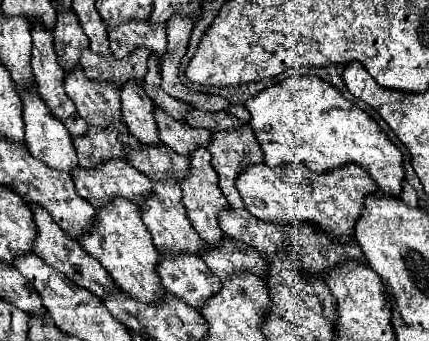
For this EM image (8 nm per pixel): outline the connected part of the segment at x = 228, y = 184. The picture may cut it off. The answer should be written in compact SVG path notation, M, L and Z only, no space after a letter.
M249 125L237 127L237 131L213 131L207 147L211 153L211 165L219 175L219 189L231 207L243 209L243 201L235 189L235 177L247 165L261 163L263 153Z

